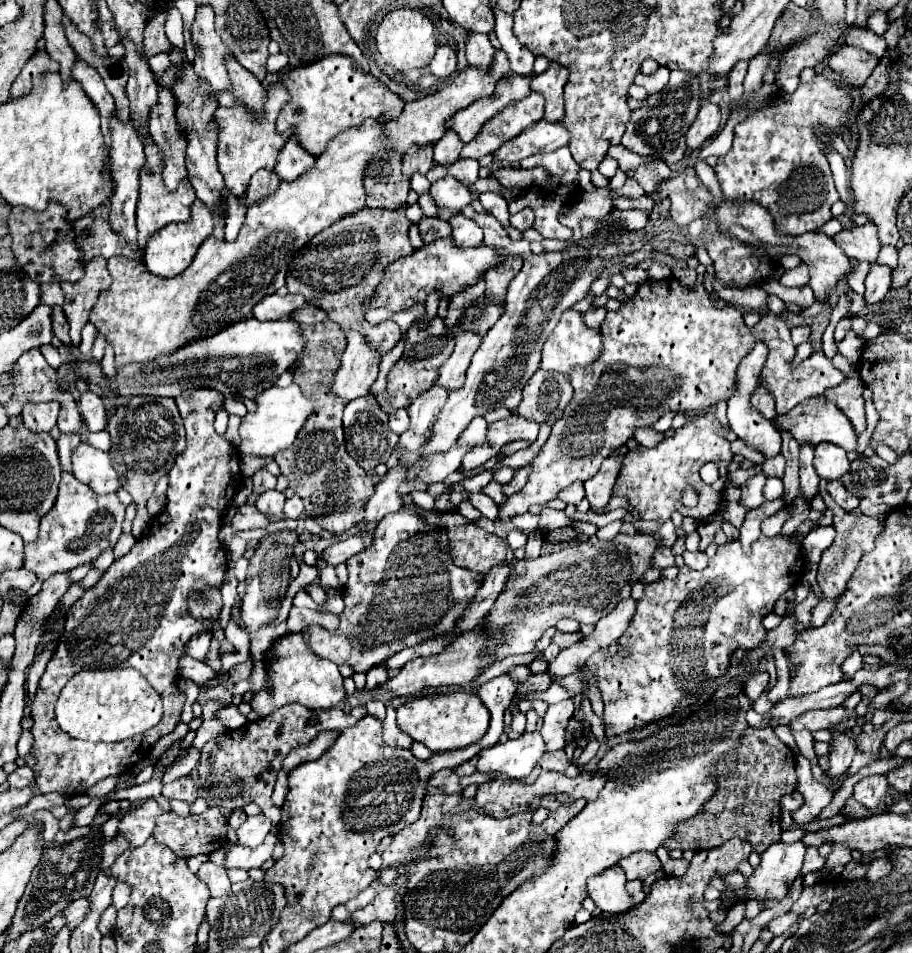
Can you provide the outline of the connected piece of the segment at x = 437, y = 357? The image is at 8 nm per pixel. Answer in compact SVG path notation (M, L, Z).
M438 316L430 320L430 326L426 330L410 326L402 360L388 372L386 390L382 394L374 396L376 402L380 404L380 408L386 414L396 412L398 408L408 408L408 404L416 396L420 396L420 392L426 392L434 384L438 368L444 364L444 360L448 360L448 356L452 354L452 350L454 350L454 334L446 332L444 320L440 320Z

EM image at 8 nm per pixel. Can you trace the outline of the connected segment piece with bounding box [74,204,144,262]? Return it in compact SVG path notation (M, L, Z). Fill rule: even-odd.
M108 204L76 220L74 232L76 244L80 244L80 250L84 252L84 262L90 262L96 256L126 256L136 262L144 258L144 248L128 248L128 244L124 244L124 240L112 232L112 226L108 224Z

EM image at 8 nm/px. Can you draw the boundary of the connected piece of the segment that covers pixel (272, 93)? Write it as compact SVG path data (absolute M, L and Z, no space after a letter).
M274 80L268 88L268 100L264 102L264 120L256 124L252 120L252 112L240 112L240 108L218 108L216 110L216 122L218 122L218 168L222 176L228 182L228 190L234 196L242 196L248 188L248 182L254 172L260 168L272 170L276 166L276 158L284 146L284 142L292 136L290 132L276 132L276 118L284 104L288 102L288 92L280 84L280 80Z

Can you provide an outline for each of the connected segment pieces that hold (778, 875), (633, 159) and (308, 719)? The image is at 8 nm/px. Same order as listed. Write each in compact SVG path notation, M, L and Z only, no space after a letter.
M794 842L794 844L772 844L762 856L760 856L760 864L756 866L754 874L750 878L746 878L744 886L726 886L722 896L720 896L720 906L718 912L728 912L730 908L734 908L738 902L748 902L748 900L756 900L756 902L766 902L766 900L782 900L788 894L790 884L796 880L796 876L802 870L802 860L804 860L806 848L802 842Z
M612 146L610 150L608 150L608 156L610 158L614 158L616 162L618 162L618 166L626 172L626 170L634 170L634 168L638 168L640 164L650 164L656 160L655 158L638 156L638 154L634 154L634 152L630 152L630 150L626 150L624 146Z
M288 704L284 708L278 708L278 712L274 712L272 716L246 722L242 728L226 730L222 736L210 740L202 748L196 786L210 806L234 810L254 802L276 824L280 820L280 808L272 804L272 790L276 774L282 768L282 760L288 756L288 752L300 744L310 742L322 730L344 730L364 716L364 706L352 708L350 714L344 714L340 708L308 710L302 704Z

